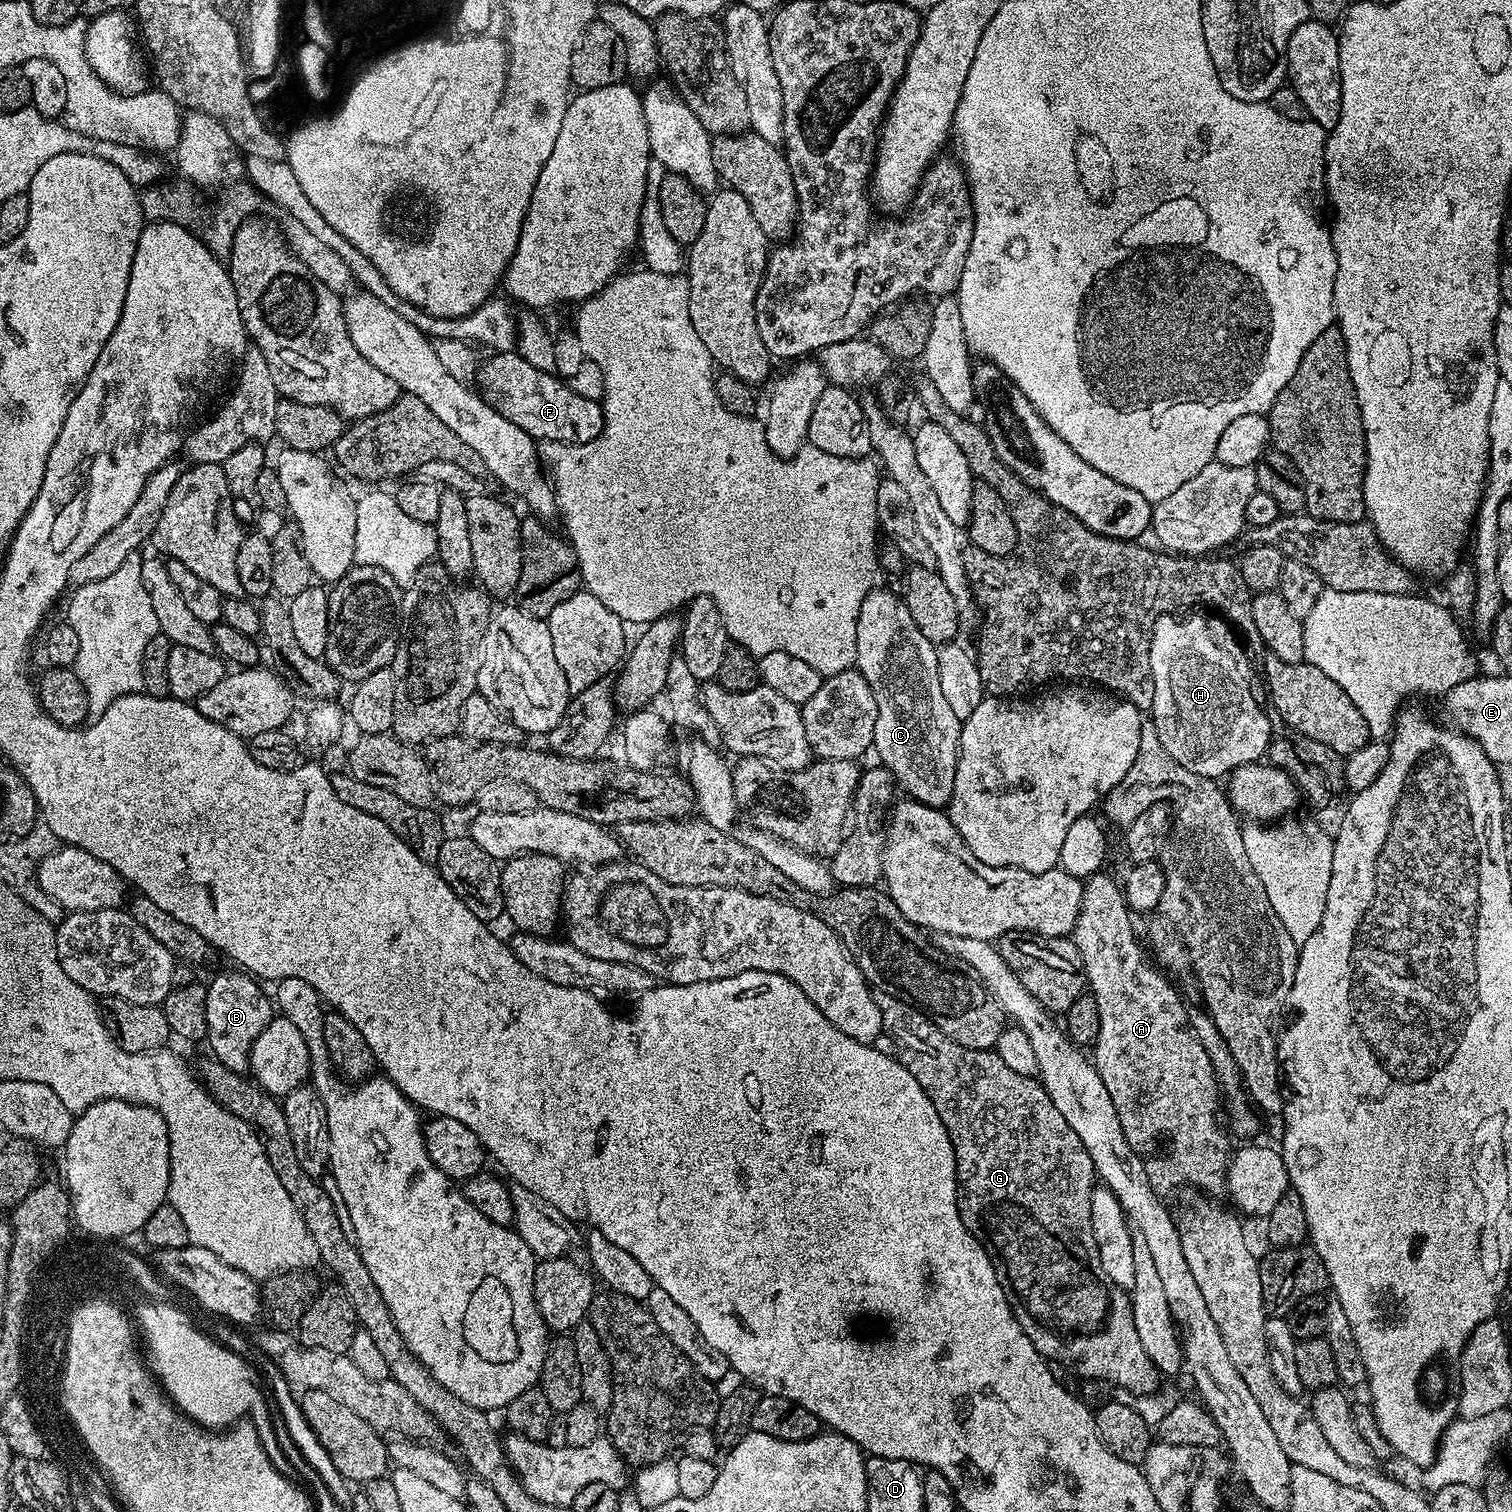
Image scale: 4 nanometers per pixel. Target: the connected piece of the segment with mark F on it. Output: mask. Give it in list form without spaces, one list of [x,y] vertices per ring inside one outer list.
[[[519,351],[497,352],[479,365],[475,383],[484,401],[502,418],[514,422],[537,442],[553,444],[585,444],[604,433],[604,409],[599,399],[579,396],[571,383],[552,372],[541,372],[538,366],[530,366]]]

